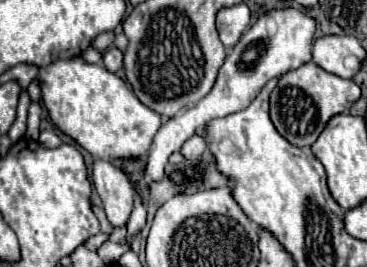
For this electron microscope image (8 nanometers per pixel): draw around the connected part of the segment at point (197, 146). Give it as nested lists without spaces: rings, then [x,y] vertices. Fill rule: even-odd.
[[[193,134],[193,136],[183,144],[181,154],[183,154],[187,160],[197,160],[197,158],[203,154],[205,148],[207,148],[207,146],[205,146],[205,138],[201,138],[199,134]]]

